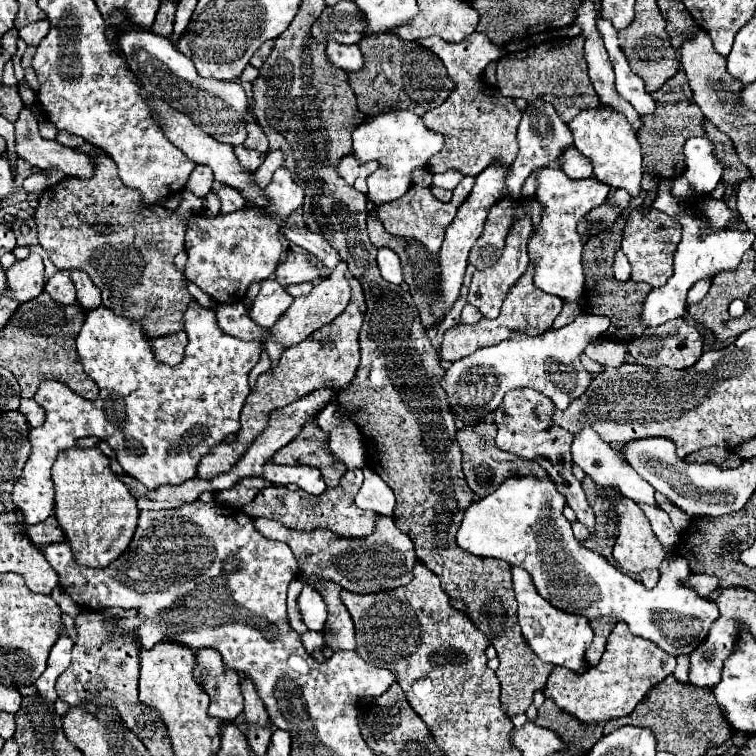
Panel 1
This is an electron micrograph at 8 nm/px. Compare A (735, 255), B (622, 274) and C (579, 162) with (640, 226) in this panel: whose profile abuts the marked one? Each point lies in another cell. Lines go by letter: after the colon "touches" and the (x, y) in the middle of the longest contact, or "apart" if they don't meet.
A: touches (676, 247)
B: touches (628, 261)
C: apart

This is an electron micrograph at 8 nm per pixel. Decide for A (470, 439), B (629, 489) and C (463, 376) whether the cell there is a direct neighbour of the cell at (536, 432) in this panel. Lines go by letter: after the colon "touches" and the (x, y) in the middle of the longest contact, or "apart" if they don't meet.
A: touches (516, 455)
B: touches (570, 450)
C: touches (523, 388)

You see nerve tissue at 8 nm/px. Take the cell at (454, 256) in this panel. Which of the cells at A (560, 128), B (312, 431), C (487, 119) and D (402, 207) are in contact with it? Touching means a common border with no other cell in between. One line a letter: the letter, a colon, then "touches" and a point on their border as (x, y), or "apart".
A: touches (505, 181)
B: apart
C: touches (493, 163)
D: touches (455, 215)

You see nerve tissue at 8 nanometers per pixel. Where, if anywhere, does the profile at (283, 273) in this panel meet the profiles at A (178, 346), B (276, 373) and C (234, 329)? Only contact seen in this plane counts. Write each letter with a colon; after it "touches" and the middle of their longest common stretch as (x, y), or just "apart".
A: apart
B: apart
C: apart

